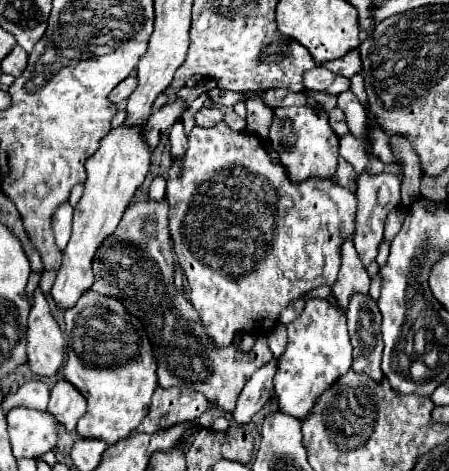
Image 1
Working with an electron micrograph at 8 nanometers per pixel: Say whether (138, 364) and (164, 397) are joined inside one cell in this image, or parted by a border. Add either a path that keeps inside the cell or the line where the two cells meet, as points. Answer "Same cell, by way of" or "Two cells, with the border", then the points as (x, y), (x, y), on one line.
Two cells, with the border (135, 431), (139, 427), (140, 422), (146, 417), (146, 414), (148, 414), (154, 390), (159, 387)

